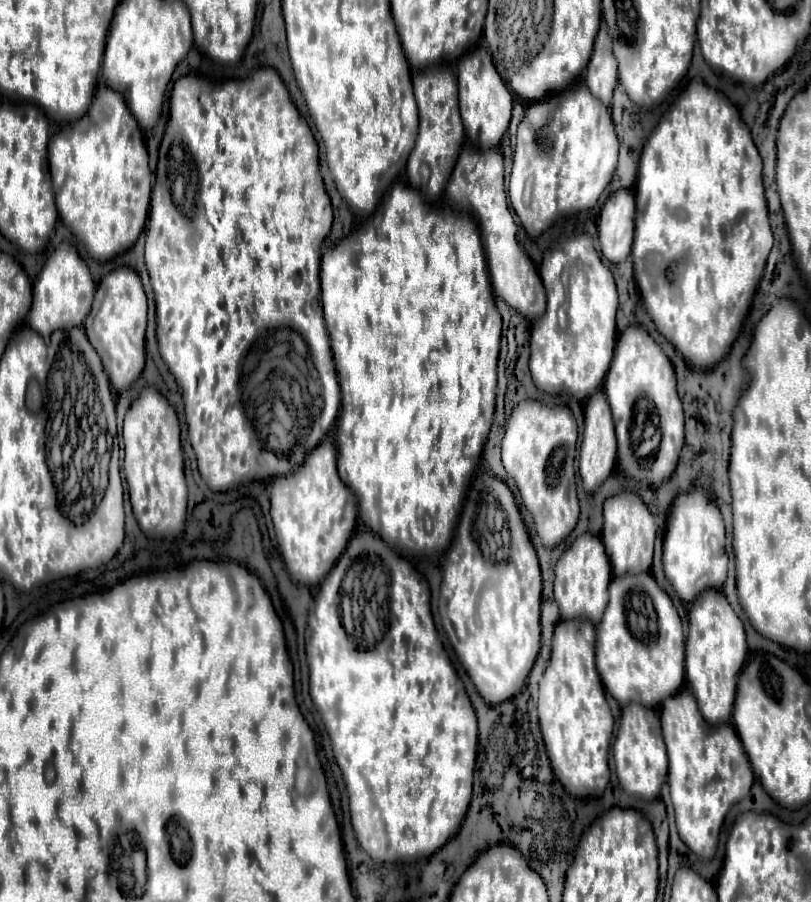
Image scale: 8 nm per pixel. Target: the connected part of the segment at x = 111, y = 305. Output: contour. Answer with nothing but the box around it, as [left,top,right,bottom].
[85,267,147,391]

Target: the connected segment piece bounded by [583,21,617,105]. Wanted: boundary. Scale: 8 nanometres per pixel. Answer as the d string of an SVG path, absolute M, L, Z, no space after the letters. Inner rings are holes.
M601 21L601 29L593 47L593 55L589 59L589 65L585 69L583 81L589 87L589 91L601 99L605 105L611 105L613 89L617 85L617 59L611 49L613 41L609 35L609 29L605 21Z

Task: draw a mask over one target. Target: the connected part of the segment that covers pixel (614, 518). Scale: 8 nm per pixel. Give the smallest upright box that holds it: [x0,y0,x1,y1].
[601,489,655,575]

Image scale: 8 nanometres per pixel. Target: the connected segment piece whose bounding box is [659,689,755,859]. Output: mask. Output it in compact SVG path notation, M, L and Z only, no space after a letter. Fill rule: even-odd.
M689 689L667 697L659 713L669 755L667 781L671 787L679 837L695 855L711 859L715 855L719 831L729 807L741 801L753 785L753 769L735 729L731 725L709 727Z

